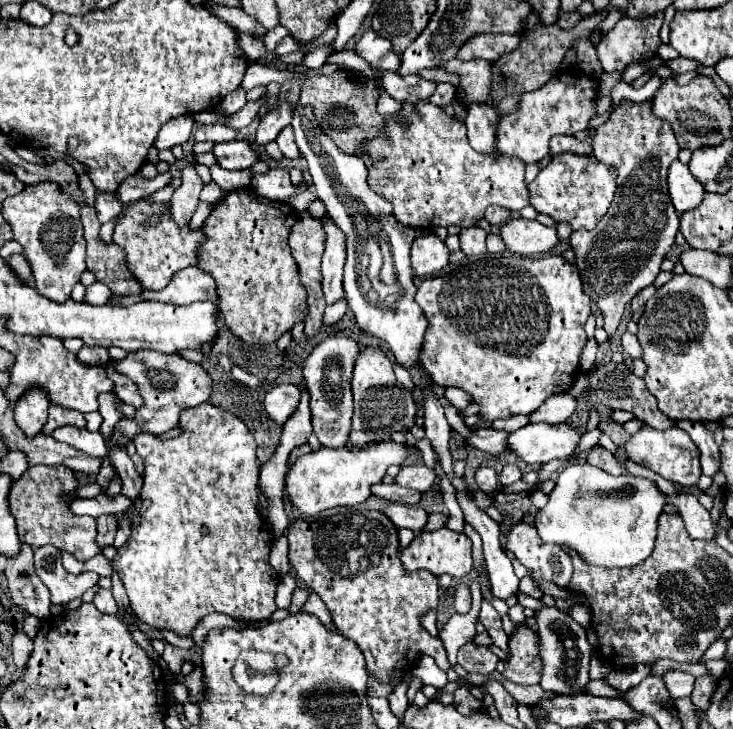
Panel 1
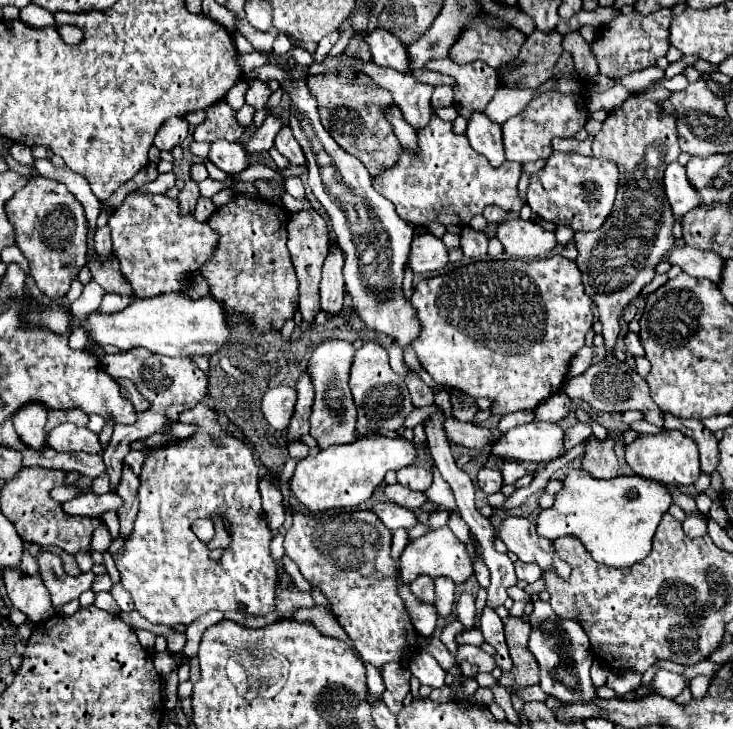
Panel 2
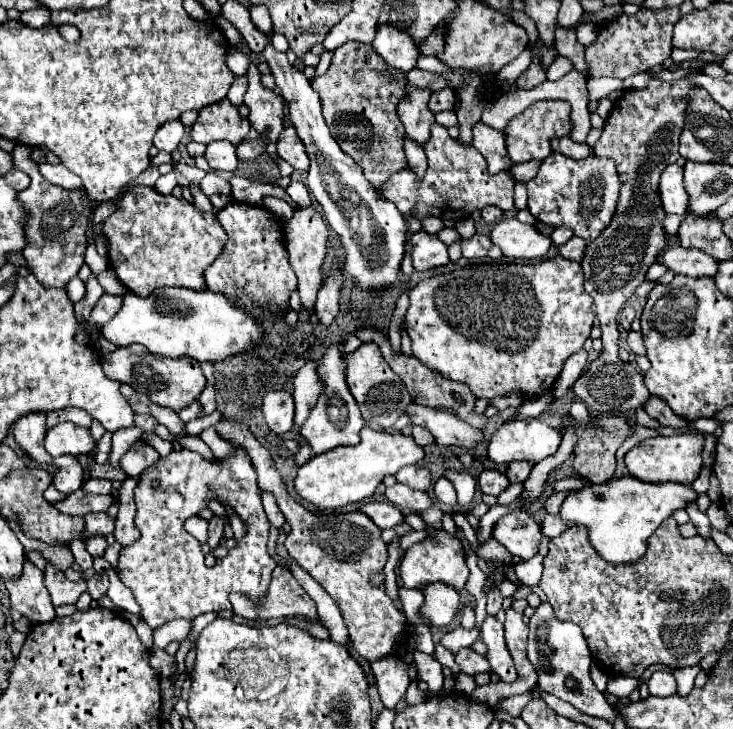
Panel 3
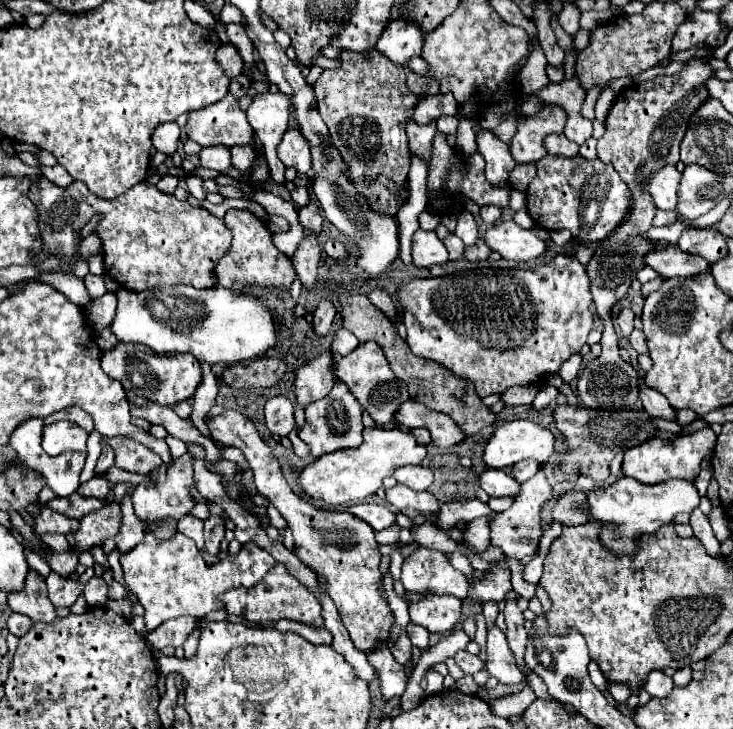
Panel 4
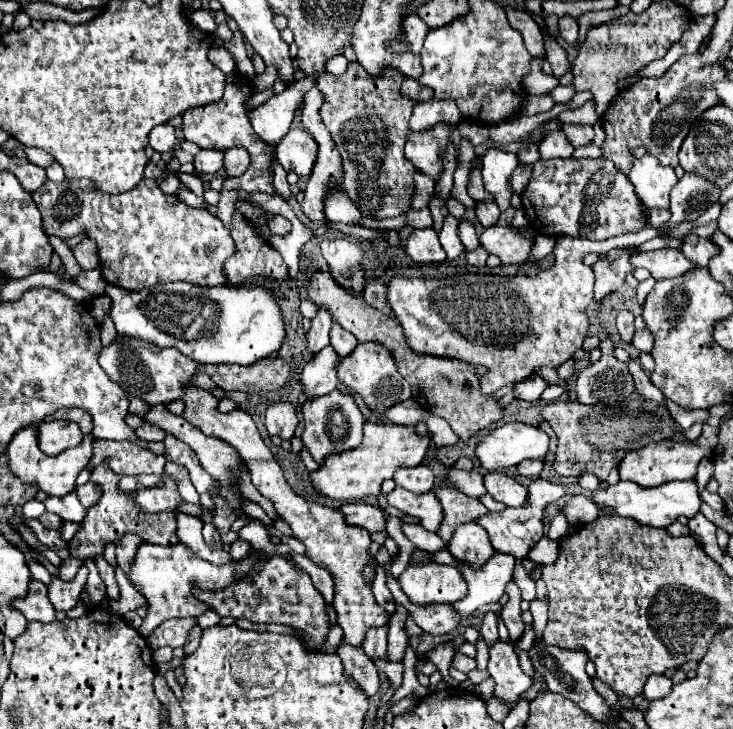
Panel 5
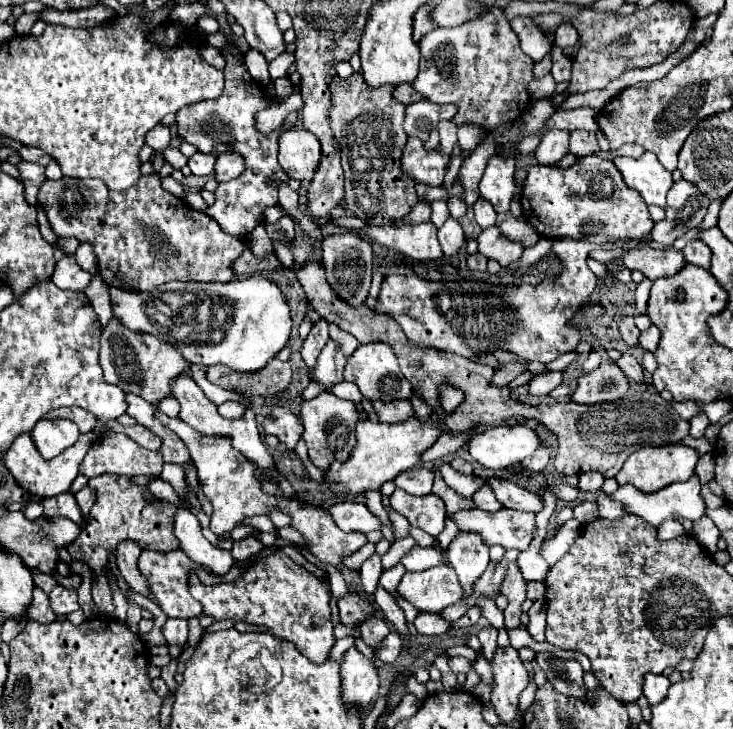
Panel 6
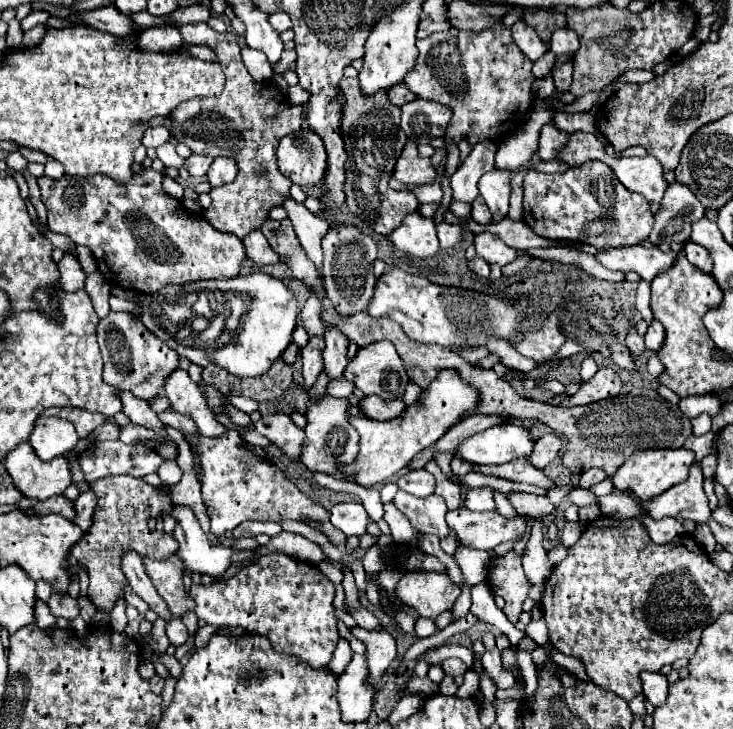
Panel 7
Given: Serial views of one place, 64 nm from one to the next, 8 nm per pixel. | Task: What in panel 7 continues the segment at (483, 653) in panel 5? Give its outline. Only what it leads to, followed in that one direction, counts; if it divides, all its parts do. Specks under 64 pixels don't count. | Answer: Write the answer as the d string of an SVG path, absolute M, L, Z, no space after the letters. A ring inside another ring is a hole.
M483 671L480 675L480 690L484 694L485 700L493 704L497 688L492 679L486 674L486 671Z

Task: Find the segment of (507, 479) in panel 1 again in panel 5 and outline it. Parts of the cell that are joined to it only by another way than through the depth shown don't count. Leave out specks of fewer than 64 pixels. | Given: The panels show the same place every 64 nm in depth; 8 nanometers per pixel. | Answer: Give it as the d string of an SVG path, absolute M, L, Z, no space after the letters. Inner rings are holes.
M524 460L522 464L518 464L518 472L524 474L524 476L536 476L542 472L542 466L544 466L544 460Z

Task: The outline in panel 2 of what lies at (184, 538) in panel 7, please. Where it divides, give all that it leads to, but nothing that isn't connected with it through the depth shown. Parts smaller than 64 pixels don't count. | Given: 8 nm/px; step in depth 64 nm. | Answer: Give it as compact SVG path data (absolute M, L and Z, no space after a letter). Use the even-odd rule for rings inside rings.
M196 520L192 524L192 530L202 542L210 542L214 538L214 524L212 524L212 520Z

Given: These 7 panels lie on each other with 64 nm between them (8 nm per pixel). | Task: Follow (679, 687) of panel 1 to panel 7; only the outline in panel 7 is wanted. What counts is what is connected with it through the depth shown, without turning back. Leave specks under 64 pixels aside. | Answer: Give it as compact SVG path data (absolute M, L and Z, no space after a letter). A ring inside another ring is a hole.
M642 672L642 690L652 706L662 706L668 698L668 680L662 672Z

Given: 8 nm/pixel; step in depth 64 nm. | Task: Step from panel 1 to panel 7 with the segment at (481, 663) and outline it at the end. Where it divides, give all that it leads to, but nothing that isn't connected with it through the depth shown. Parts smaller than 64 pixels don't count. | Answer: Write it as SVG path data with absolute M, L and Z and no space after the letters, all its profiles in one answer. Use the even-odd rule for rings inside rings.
M448 658L448 660L444 660L442 664L442 670L446 672L446 674L450 674L450 676L460 676L460 674L466 674L466 664L462 662L462 660L458 660L458 658Z

